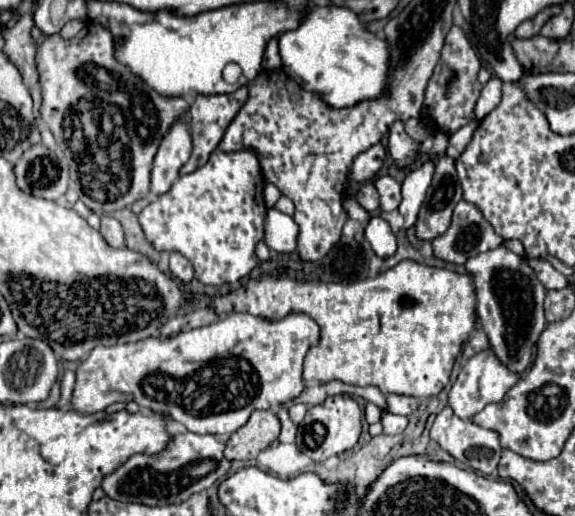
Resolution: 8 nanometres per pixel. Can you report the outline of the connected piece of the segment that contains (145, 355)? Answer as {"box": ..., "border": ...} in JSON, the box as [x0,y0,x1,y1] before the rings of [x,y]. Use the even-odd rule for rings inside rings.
{"box":[71,313,319,435],"border":[[[231,313],[215,323],[179,333],[171,339],[149,337],[147,341],[95,347],[91,355],[77,369],[77,383],[71,397],[71,407],[79,413],[93,415],[117,401],[117,395],[131,395],[139,407],[153,413],[163,413],[173,421],[183,423],[195,433],[231,435],[243,427],[251,413],[257,409],[275,409],[281,403],[289,403],[305,389],[301,377],[303,359],[311,345],[319,341],[319,325],[305,313],[291,313],[283,321],[265,321],[249,313]]]}

